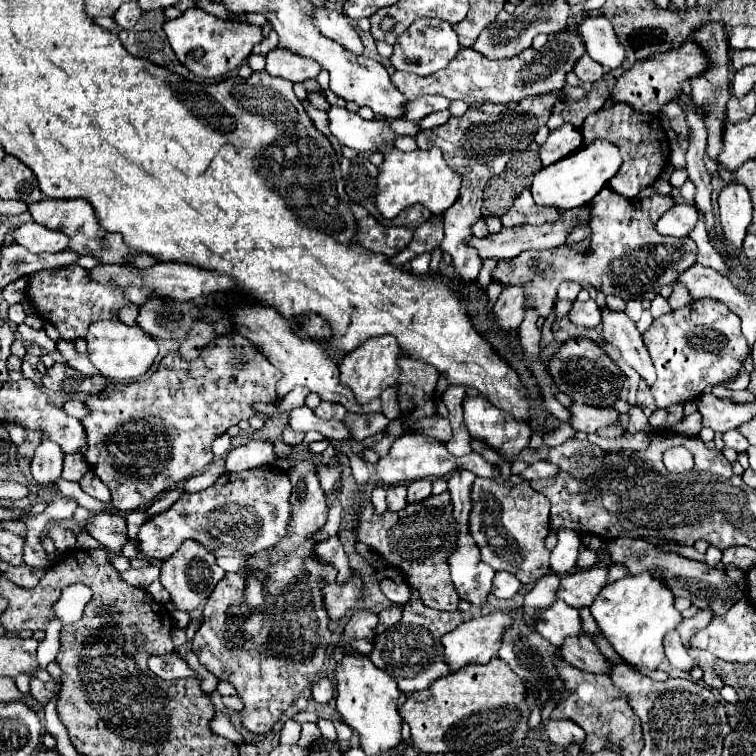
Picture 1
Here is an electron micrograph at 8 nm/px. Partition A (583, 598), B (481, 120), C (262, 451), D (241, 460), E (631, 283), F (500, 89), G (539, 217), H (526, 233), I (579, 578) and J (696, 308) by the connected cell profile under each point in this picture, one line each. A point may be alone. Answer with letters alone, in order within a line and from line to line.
A I
B
C D
E
F
G
H
J

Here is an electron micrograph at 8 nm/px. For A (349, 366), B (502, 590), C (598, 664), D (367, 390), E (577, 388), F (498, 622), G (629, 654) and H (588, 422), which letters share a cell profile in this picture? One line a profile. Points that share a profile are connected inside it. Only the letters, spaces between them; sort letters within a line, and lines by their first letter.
A D
B
C
E
F
G
H

